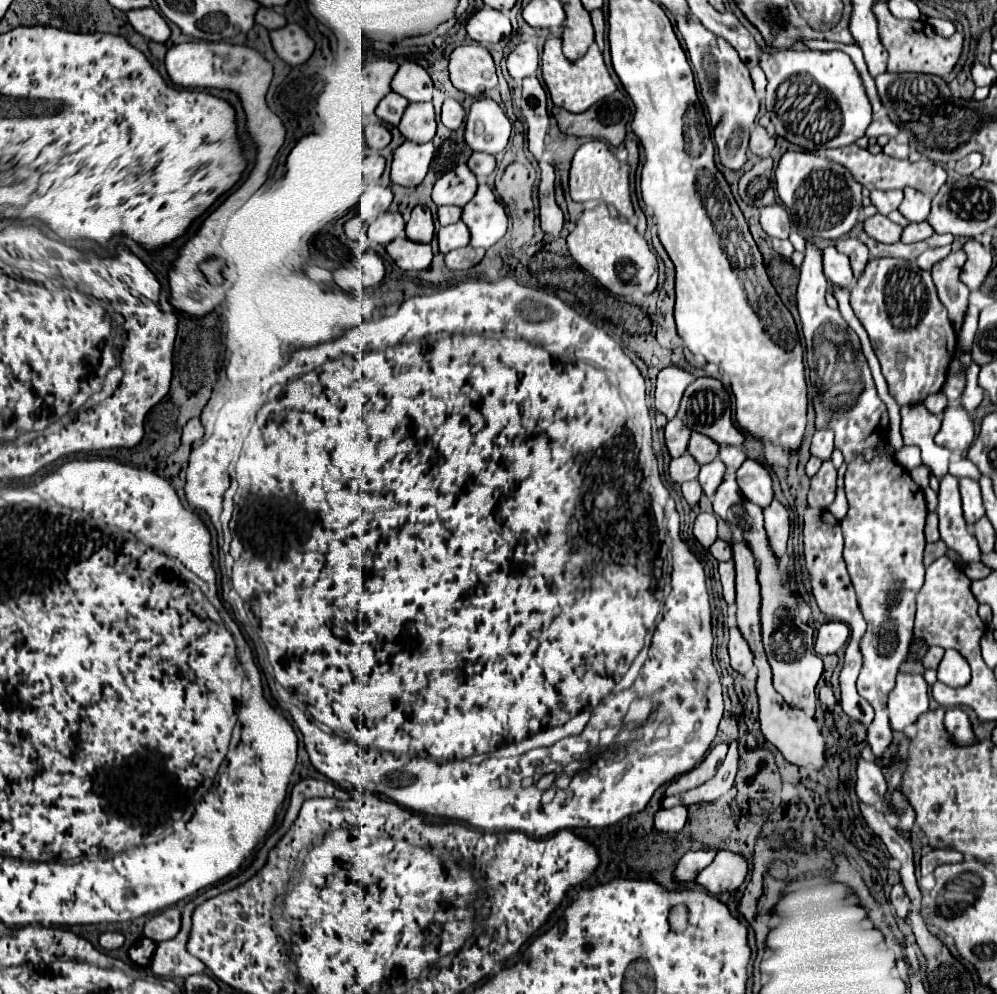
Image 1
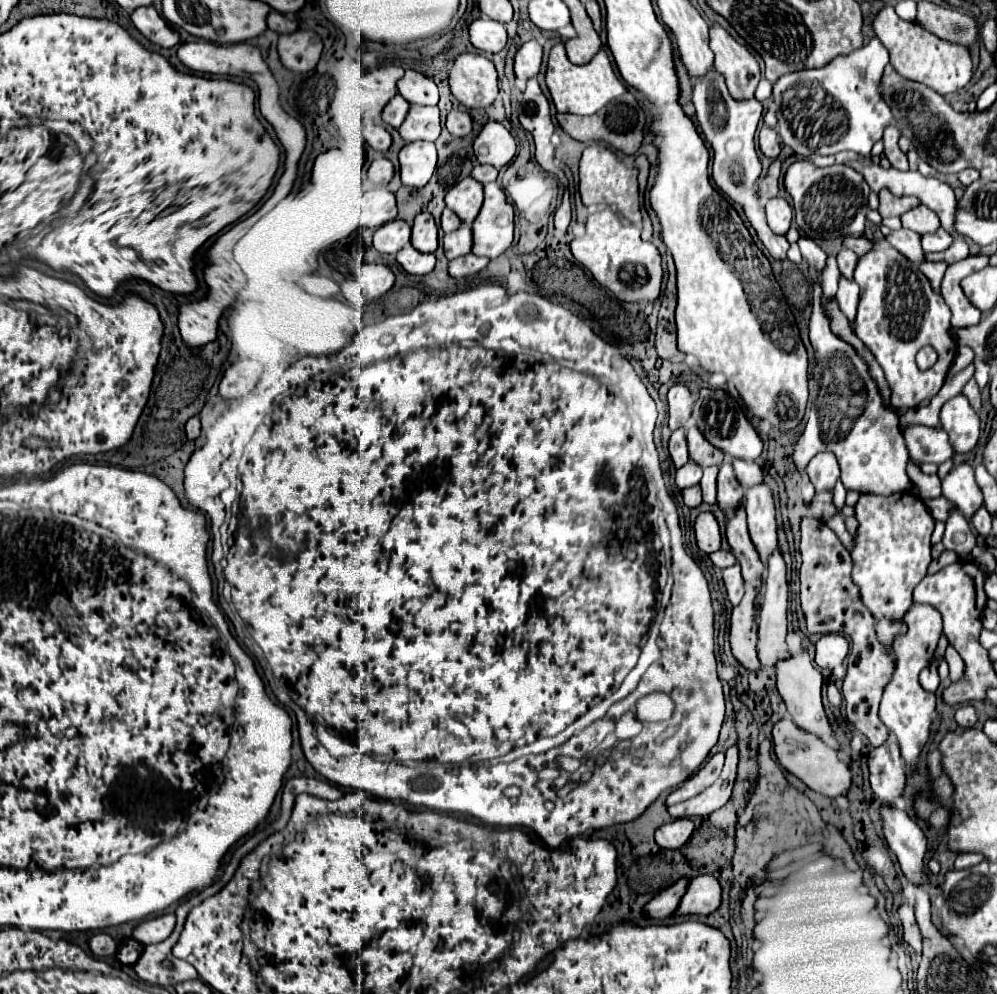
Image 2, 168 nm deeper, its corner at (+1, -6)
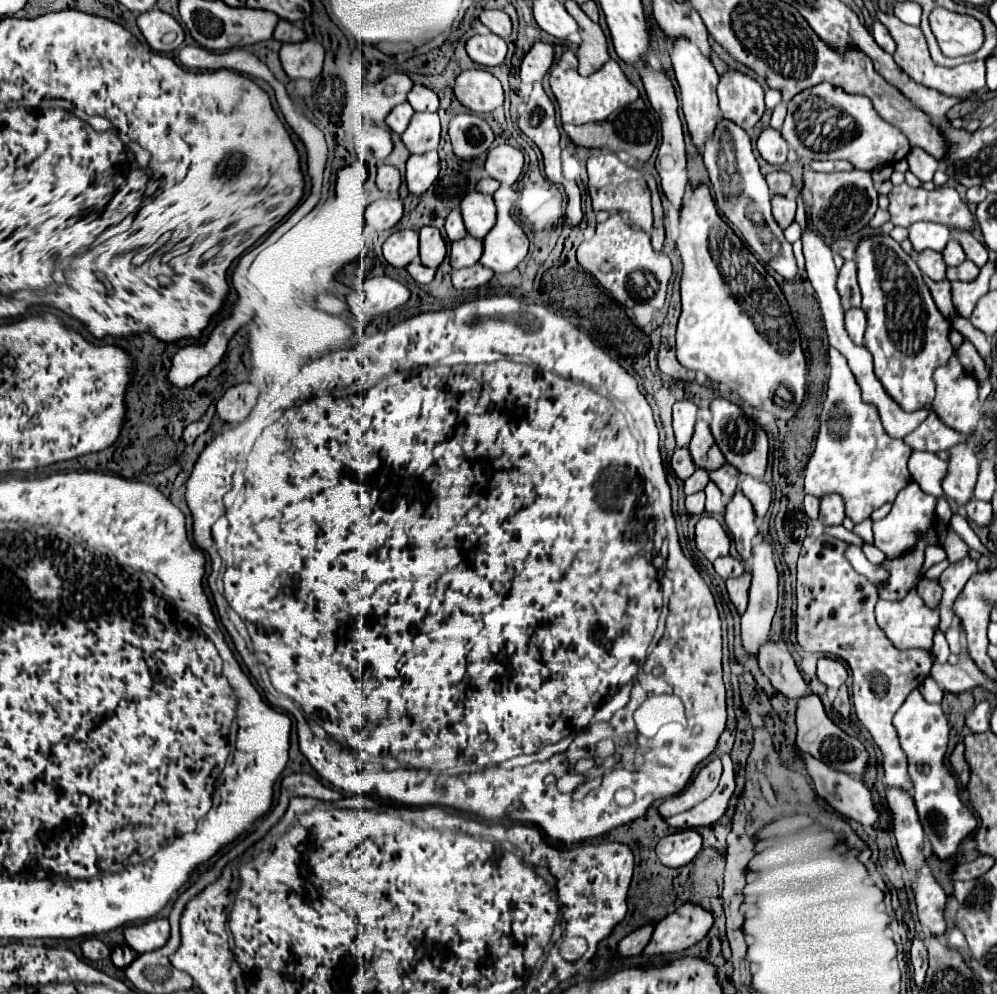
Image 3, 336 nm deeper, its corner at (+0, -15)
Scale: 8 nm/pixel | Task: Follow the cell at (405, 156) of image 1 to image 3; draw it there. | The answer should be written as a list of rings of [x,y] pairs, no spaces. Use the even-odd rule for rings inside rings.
[[[429,151],[423,155],[411,155],[407,159],[407,187],[413,195],[423,195],[439,175],[439,157],[437,151]]]

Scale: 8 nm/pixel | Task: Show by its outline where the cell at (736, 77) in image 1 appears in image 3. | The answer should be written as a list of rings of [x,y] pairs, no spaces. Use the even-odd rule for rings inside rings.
[[[719,119],[713,135],[703,147],[703,159],[709,171],[717,207],[727,217],[731,229],[743,237],[747,247],[757,253],[761,261],[765,261],[785,279],[793,279],[797,273],[797,265],[793,259],[791,243],[785,241],[781,227],[777,227],[771,215],[771,195],[765,177],[759,171],[759,163],[753,155],[749,133],[729,119]]]

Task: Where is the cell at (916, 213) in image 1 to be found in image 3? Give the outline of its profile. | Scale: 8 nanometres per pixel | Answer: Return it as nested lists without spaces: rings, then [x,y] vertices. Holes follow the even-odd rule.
[[[913,223],[907,231],[915,251],[923,251],[923,249],[941,251],[949,241],[949,229],[939,223]]]

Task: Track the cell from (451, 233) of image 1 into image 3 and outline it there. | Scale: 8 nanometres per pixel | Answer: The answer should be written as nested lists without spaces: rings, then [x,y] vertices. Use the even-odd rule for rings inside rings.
[[[471,235],[451,243],[451,255],[449,255],[451,267],[453,269],[463,269],[463,267],[475,265],[481,257],[481,251],[483,251],[483,241],[475,239]]]

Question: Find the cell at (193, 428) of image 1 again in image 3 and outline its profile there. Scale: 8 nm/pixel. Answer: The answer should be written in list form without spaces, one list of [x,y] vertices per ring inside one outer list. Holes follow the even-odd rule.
[[[195,421],[195,423],[191,423],[191,425],[185,427],[185,431],[183,431],[183,439],[185,439],[187,445],[191,445],[191,443],[193,443],[201,433],[205,433],[205,431],[207,431],[207,427],[201,427],[201,423]]]

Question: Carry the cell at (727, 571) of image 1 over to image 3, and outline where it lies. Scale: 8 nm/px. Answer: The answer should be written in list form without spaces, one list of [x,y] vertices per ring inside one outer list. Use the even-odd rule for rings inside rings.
[[[745,571],[741,577],[737,579],[729,579],[727,581],[727,593],[729,593],[729,599],[731,603],[735,605],[735,609],[739,613],[745,611],[747,607],[747,591],[749,591],[749,583],[751,583],[751,575]]]

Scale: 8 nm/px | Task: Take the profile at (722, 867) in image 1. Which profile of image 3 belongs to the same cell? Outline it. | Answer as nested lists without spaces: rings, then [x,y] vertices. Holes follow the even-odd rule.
[[[683,903],[673,913],[663,917],[653,931],[645,955],[681,953],[683,949],[699,943],[713,927],[713,913],[695,903]]]

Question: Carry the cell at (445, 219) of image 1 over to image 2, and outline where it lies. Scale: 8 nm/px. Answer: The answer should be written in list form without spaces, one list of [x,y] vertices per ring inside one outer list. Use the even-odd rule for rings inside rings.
[[[446,208],[446,210],[442,212],[442,230],[444,230],[444,232],[452,232],[452,230],[456,230],[460,224],[462,224],[460,218],[458,218],[450,208]]]

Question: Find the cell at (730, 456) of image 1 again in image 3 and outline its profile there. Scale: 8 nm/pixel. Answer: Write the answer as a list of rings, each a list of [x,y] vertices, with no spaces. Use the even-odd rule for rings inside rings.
[[[743,477],[741,491],[751,501],[757,517],[763,519],[765,513],[767,513],[767,509],[769,509],[769,505],[771,505],[771,487],[765,481],[761,481],[761,479]]]

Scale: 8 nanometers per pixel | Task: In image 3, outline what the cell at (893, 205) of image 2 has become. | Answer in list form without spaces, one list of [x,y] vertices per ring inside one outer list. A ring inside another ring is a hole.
[[[907,183],[895,185],[889,193],[889,213],[891,213],[891,223],[901,227],[909,227],[911,223],[917,221],[933,221],[963,231],[977,229],[977,223],[973,223],[973,213],[967,209],[967,203],[961,201],[959,193],[953,187],[935,187],[933,191],[925,191],[923,187],[913,189]]]

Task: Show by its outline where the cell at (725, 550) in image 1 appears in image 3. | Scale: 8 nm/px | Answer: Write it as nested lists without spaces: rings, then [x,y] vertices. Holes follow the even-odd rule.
[[[719,557],[715,563],[715,571],[723,577],[723,579],[731,579],[731,577],[739,577],[743,573],[743,563],[733,559],[733,557]]]

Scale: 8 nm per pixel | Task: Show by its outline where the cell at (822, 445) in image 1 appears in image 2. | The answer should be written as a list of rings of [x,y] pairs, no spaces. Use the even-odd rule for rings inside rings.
[[[830,452],[816,454],[808,464],[808,476],[816,492],[834,492],[834,486],[840,478],[836,456],[832,456]]]

